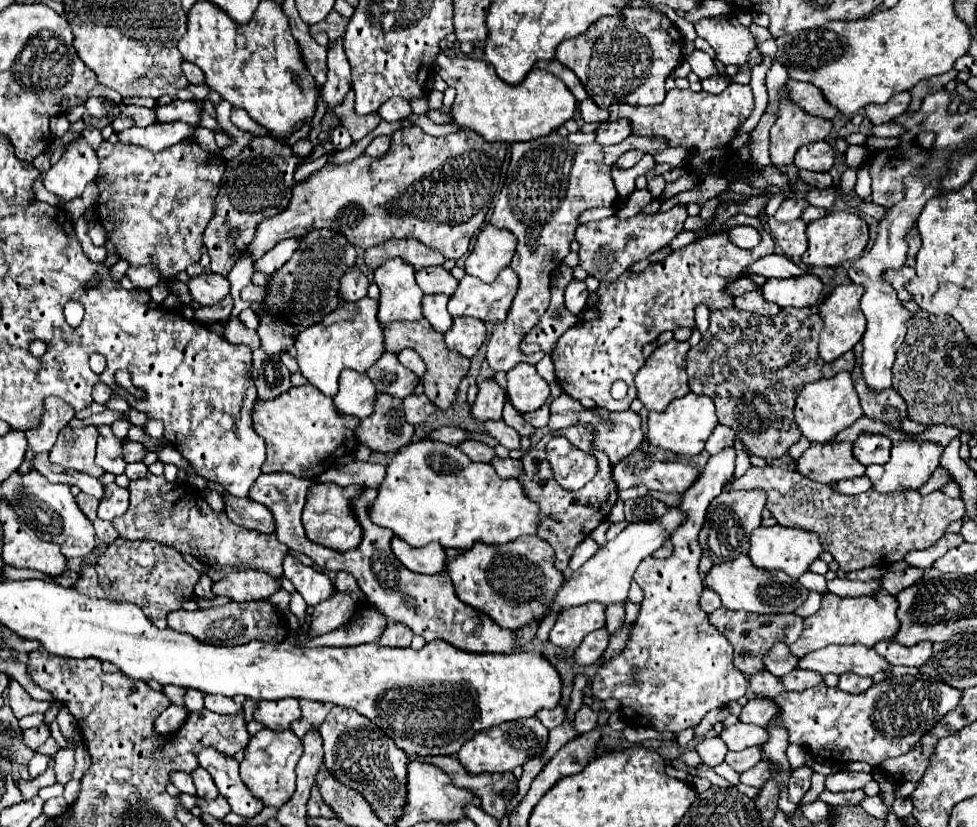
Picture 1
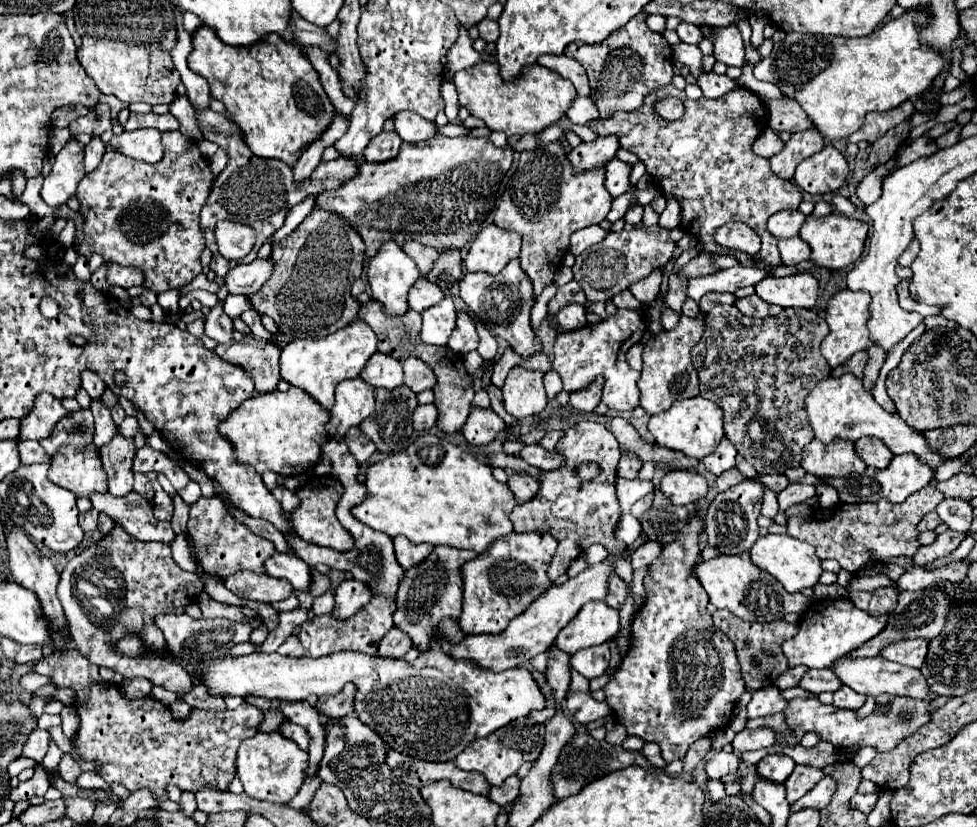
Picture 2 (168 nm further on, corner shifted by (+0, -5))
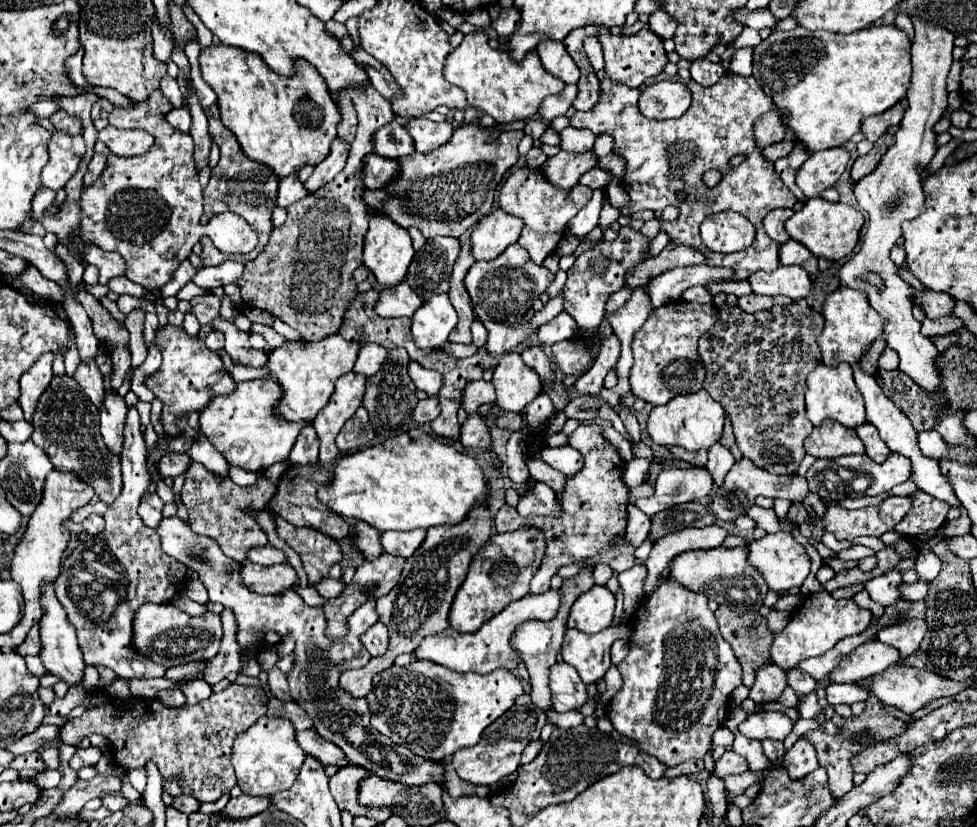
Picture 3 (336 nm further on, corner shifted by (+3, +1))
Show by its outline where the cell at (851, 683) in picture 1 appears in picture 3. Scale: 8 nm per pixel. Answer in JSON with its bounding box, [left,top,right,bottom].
[826,685,868,705]

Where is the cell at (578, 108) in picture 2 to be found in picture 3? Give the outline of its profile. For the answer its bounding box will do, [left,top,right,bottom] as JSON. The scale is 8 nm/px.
[540,85,578,121]

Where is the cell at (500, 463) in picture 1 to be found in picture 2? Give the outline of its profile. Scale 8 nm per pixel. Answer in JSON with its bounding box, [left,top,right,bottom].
[509,473,539,503]

